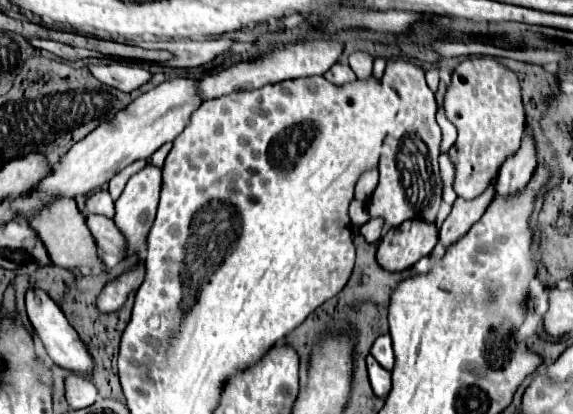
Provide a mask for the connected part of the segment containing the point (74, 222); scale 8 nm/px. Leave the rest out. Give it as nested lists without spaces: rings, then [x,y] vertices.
[[[60,199],[56,203],[52,203],[38,217],[32,217],[30,225],[38,233],[42,243],[46,245],[46,251],[48,251],[54,265],[58,265],[62,269],[68,269],[70,273],[74,273],[80,267],[88,267],[94,273],[104,273],[106,271],[106,265],[98,255],[98,245],[96,245],[92,233],[88,231],[86,215],[78,211],[74,199]]]

